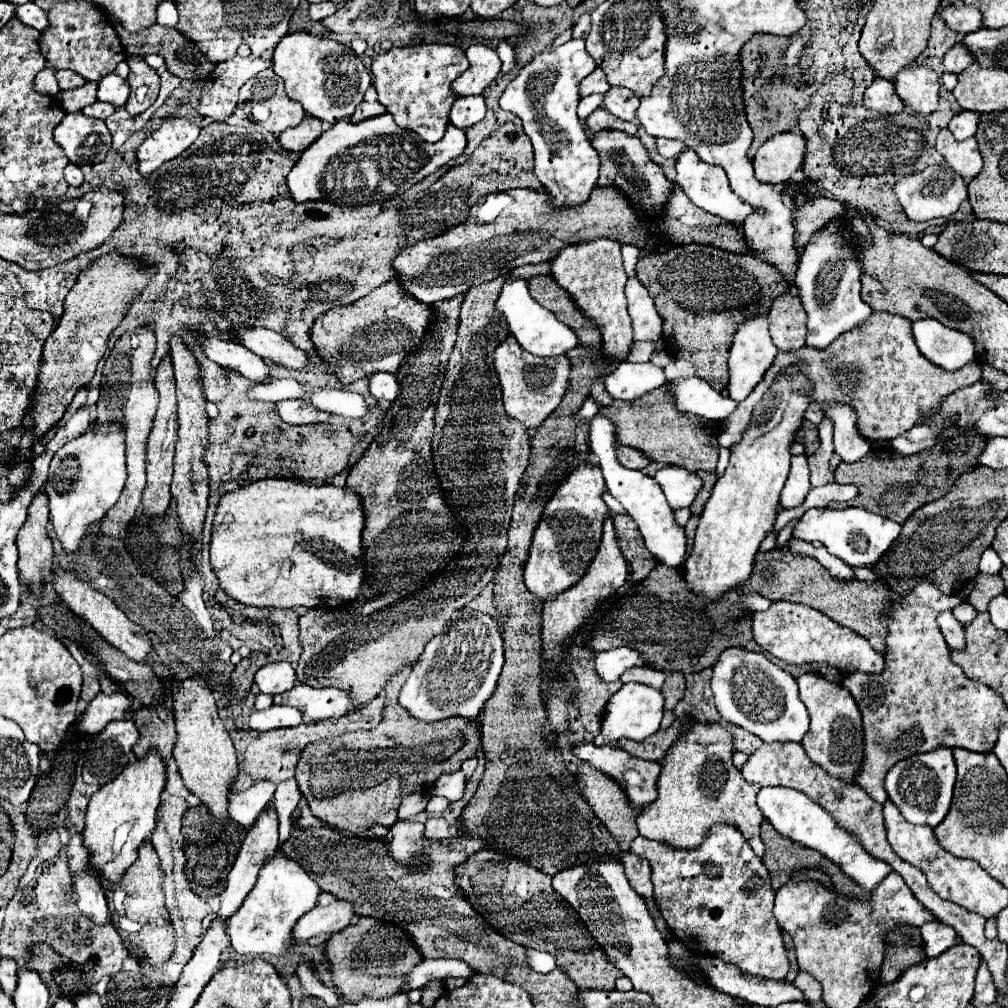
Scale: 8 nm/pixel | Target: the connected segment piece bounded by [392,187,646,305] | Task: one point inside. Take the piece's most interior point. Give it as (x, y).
(505, 230)

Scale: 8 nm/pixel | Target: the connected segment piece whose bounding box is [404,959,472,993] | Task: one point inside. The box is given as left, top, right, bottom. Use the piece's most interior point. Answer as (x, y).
(430, 969)

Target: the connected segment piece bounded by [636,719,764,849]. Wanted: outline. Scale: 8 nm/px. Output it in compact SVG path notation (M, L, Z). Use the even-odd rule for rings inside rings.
M692 719L678 741L664 755L662 771L656 783L656 801L642 807L638 815L640 835L660 843L672 843L678 849L694 849L706 837L708 827L718 821L734 823L746 839L760 835L762 811L756 805L760 787L742 779L732 763L734 735L720 723L702 723Z

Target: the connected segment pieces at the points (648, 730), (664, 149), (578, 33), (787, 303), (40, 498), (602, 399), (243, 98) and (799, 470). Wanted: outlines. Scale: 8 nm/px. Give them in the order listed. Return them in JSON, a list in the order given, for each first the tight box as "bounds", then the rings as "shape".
[{"bounds":[602,683,664,743],"shape":[[[626,683],[618,693],[614,693],[606,705],[606,719],[602,721],[602,735],[610,737],[616,743],[620,737],[642,741],[660,729],[664,711],[664,697],[660,689],[654,689],[644,683]]]},{"bounds":[656,139,686,159],"shape":[[[656,139],[656,145],[658,145],[658,153],[668,159],[676,159],[676,155],[680,155],[680,151],[686,149],[684,143],[674,139]]]},{"bounds":[572,13,590,39],"shape":[[[584,13],[584,15],[580,17],[580,21],[574,25],[572,37],[574,37],[574,39],[586,39],[588,29],[590,29],[590,13]]]},{"bounds":[770,295,806,351],"shape":[[[780,295],[770,307],[770,335],[778,349],[796,351],[806,341],[806,315],[796,295]]]},{"bounds":[16,487,52,593],"shape":[[[42,487],[28,505],[26,521],[16,537],[16,545],[20,551],[18,567],[22,571],[24,583],[34,593],[42,589],[44,579],[48,577],[52,567],[52,541],[46,533],[46,525],[48,525],[48,497],[46,489]]]},{"bounds":[590,383,612,405],"shape":[[[594,383],[592,385],[592,393],[590,393],[598,403],[602,403],[602,405],[610,405],[612,403],[612,397],[608,395],[608,391],[604,389],[604,383]]]},{"bounds":[240,69,304,135],"shape":[[[272,69],[258,73],[240,89],[240,105],[252,123],[258,123],[260,127],[264,127],[274,135],[280,135],[288,127],[296,127],[304,117],[304,109],[300,107],[300,103],[288,99],[284,91],[284,81]]]},{"bounds":[780,455,812,509],"shape":[[[804,455],[792,457],[792,469],[788,475],[788,481],[782,489],[782,497],[780,497],[780,505],[784,509],[792,509],[792,507],[800,507],[806,499],[806,495],[810,493],[812,485],[810,485],[810,469],[806,463]]]}]

